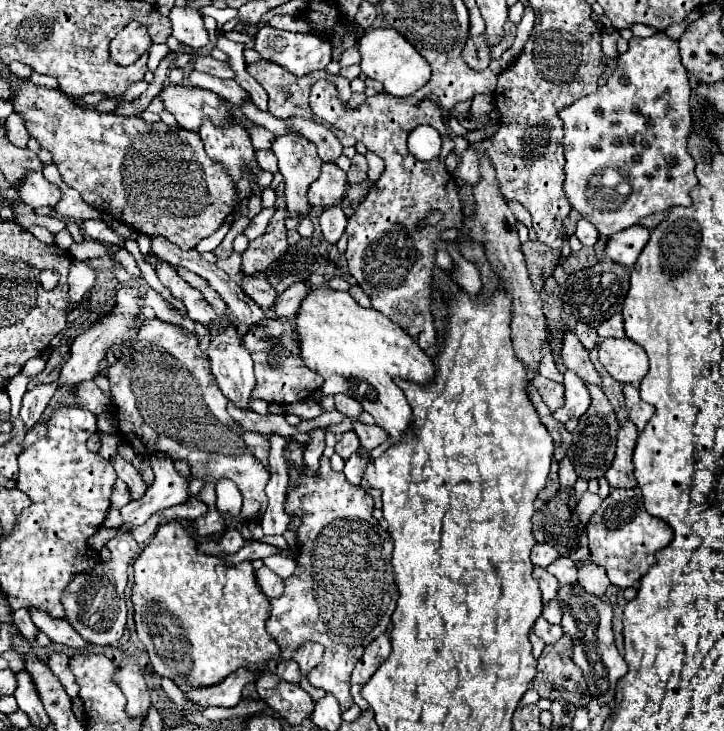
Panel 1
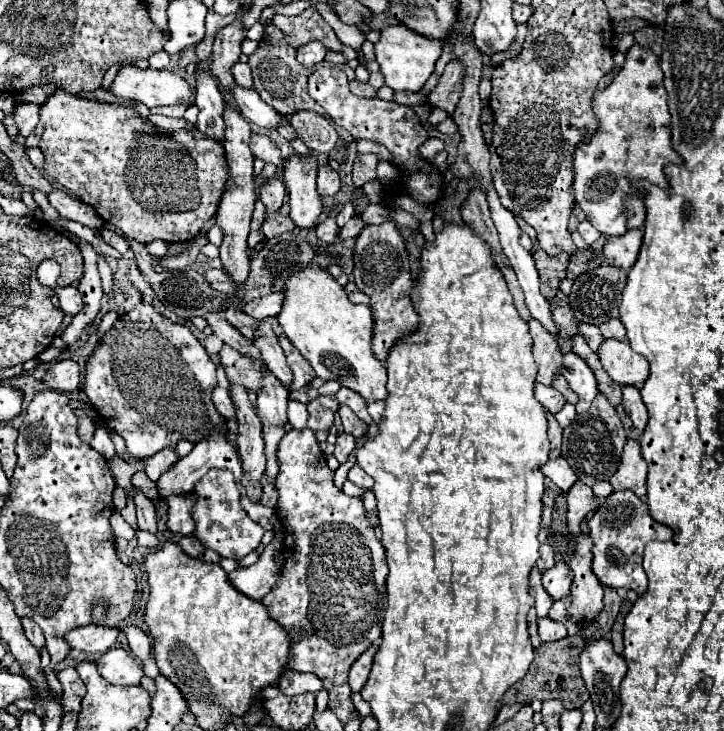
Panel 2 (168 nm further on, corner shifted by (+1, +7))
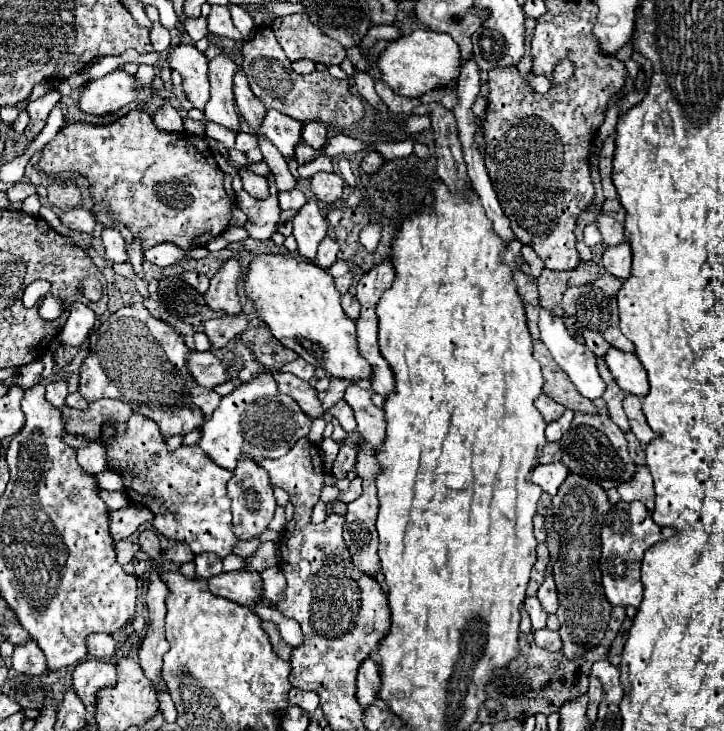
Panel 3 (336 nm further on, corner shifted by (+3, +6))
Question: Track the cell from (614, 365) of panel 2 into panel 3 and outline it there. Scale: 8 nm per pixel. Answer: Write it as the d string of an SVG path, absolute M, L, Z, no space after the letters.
M610 348L604 356L616 384L628 392L628 394L636 394L636 396L646 396L650 386L648 386L648 378L646 378L646 370L642 366L642 362L636 358L636 354L632 352L622 352L618 348Z

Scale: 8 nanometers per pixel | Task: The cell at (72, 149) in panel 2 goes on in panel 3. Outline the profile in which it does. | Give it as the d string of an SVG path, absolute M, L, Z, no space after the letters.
M132 110L112 124L86 124L70 120L60 128L56 138L44 146L38 168L50 176L60 176L72 170L88 178L94 204L104 202L112 220L126 224L144 250L158 242L172 242L184 250L204 246L224 232L230 220L232 200L224 190L224 172L218 168L204 138L188 132L164 132L154 126L146 112Z

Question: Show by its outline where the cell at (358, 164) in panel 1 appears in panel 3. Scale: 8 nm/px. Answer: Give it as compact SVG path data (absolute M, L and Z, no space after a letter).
M366 152L362 158L362 172L366 174L374 174L380 170L380 166L384 164L384 158L378 152Z

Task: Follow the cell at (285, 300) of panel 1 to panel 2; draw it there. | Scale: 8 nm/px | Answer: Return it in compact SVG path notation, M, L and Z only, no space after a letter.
M280 291L278 293L270 293L266 297L260 297L260 299L254 299L254 301L246 303L242 307L242 311L246 315L258 319L258 321L262 321L266 317L276 317L278 311L282 309L282 299L284 299L284 295Z

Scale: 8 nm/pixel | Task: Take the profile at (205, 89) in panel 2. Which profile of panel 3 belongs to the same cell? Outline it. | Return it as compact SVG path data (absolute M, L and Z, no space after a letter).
M178 44L168 54L168 62L172 70L178 70L182 74L184 78L182 86L192 106L204 110L210 96L206 56L200 50L196 50L194 44Z

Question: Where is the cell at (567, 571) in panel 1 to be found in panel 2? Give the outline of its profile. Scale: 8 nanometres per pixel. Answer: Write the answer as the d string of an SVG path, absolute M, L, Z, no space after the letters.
M564 561L556 563L552 569L548 569L542 575L542 585L546 589L546 593L556 601L556 599L566 599L570 593L570 585L572 585L572 577L568 571L568 565Z

